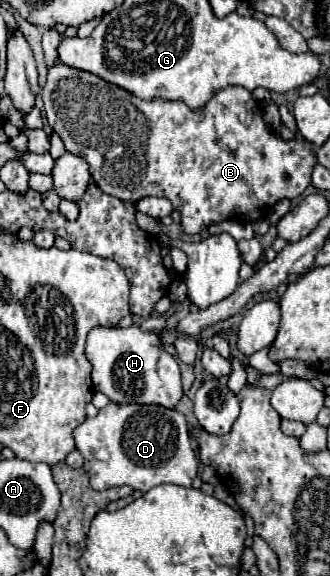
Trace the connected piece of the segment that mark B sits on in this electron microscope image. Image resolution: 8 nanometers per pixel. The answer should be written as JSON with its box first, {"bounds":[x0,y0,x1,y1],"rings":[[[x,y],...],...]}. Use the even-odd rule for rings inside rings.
{"bounds":[42,63,314,235],"rings":[[[56,63],[48,69],[42,101],[52,131],[60,135],[68,153],[82,157],[90,165],[90,175],[104,193],[130,203],[148,195],[166,197],[180,211],[182,229],[188,235],[200,233],[210,223],[224,219],[248,223],[266,219],[280,199],[296,199],[312,183],[314,147],[304,139],[284,141],[268,129],[260,105],[244,87],[224,87],[204,107],[190,109],[184,101],[138,99],[94,73]]]}

